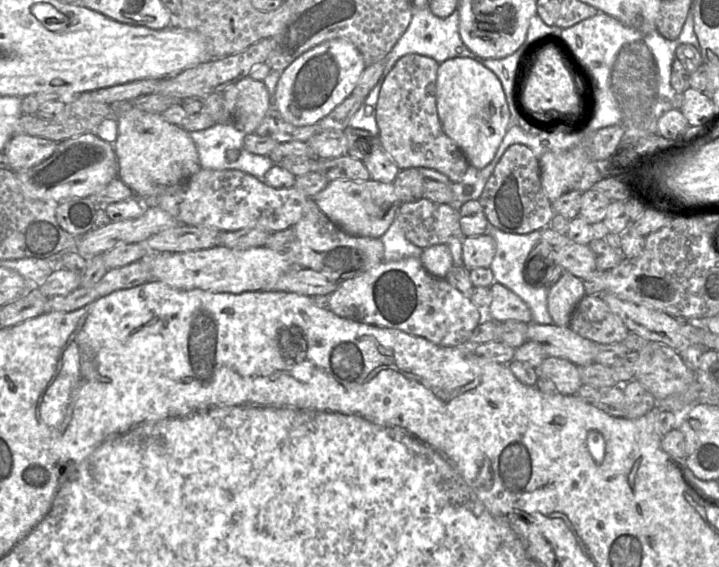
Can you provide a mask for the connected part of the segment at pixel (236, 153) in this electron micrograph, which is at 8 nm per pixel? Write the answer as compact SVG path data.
M215 123L213 126L189 133L199 150L199 162L201 169L211 170L240 170L258 179L264 179L267 171L274 165L269 156L250 153L244 149L244 137L246 133L238 130L230 123Z

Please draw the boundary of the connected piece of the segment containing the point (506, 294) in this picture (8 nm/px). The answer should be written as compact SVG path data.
M494 282L490 287L489 317L497 323L506 321L532 322L527 304L506 286Z

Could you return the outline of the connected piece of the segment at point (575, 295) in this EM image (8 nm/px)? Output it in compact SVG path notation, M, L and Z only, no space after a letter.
M565 271L558 282L548 289L547 307L552 323L568 326L573 311L585 295L583 280Z

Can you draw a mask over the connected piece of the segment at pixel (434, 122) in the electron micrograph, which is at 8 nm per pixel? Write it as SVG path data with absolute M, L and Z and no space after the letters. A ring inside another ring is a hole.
M408 54L385 77L375 106L378 139L400 170L430 168L459 182L470 166L464 153L444 132L436 107L439 63L430 57Z

